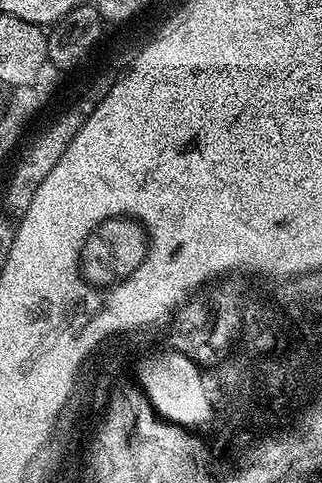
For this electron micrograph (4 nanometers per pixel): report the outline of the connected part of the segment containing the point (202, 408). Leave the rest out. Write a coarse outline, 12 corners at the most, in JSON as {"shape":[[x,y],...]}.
{"shape":[[161,351],[137,373],[161,419],[186,429],[213,407],[202,368]]}

